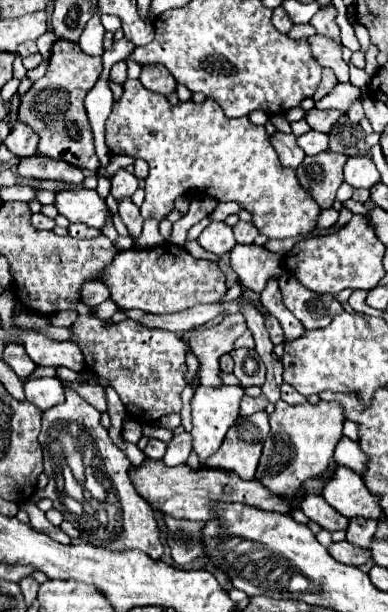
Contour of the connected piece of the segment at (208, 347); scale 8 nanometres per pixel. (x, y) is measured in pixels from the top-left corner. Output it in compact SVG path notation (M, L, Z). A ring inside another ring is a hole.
M241 313L227 315L219 325L209 329L191 329L189 347L199 361L199 381L205 387L221 387L219 359L233 349L233 343L247 329Z

